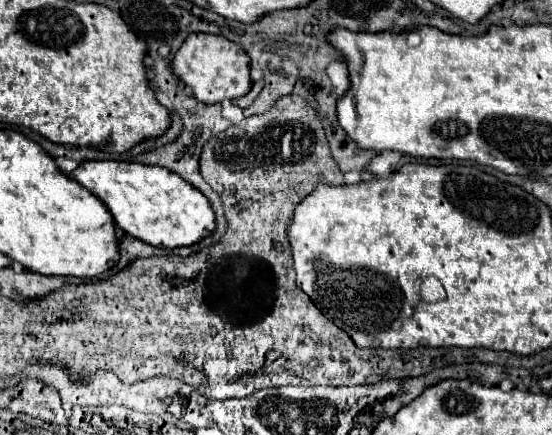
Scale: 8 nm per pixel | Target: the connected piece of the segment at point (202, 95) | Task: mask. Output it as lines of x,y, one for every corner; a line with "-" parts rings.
193,33
185,39
183,47
175,53
173,73
185,83
201,103
221,103
223,99
237,99
249,93
251,75
249,75
249,55
245,49
221,35

